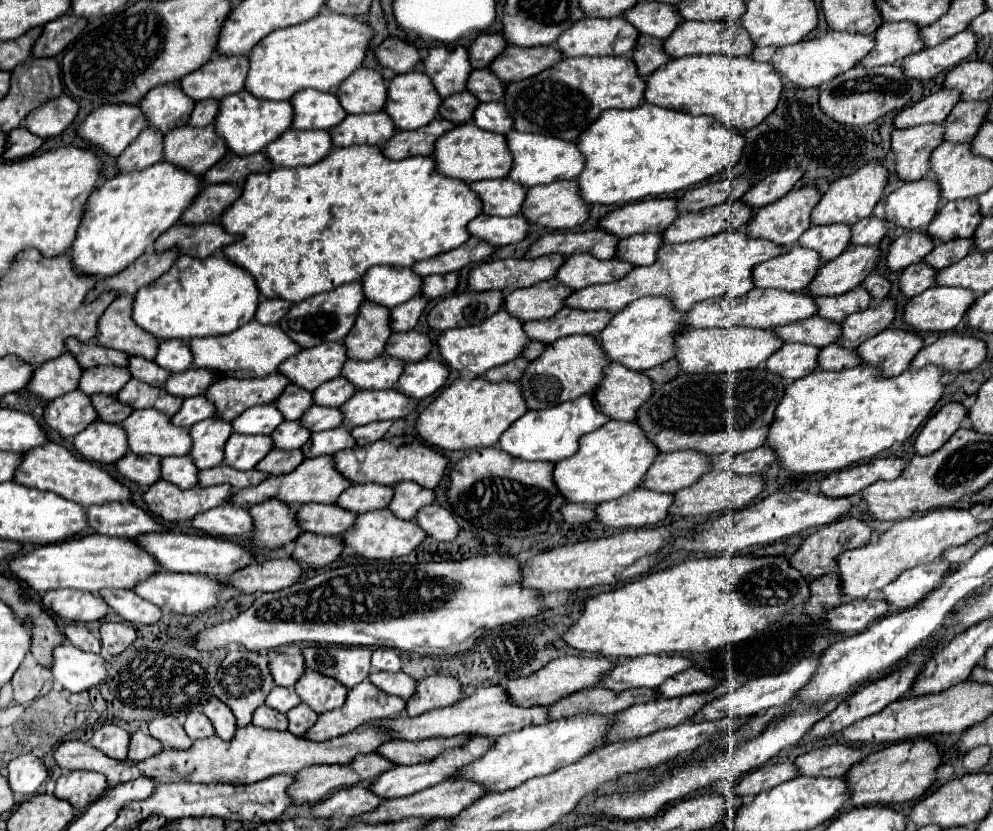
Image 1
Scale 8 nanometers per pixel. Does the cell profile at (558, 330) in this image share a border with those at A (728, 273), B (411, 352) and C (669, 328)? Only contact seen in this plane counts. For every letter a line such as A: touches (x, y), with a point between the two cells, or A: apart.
A: touches (589, 310)
B: apart
C: touches (604, 326)

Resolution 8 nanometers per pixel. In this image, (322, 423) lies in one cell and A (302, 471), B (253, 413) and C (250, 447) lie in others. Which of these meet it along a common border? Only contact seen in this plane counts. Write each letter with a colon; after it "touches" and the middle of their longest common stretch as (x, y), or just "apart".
A: apart
B: apart
C: apart

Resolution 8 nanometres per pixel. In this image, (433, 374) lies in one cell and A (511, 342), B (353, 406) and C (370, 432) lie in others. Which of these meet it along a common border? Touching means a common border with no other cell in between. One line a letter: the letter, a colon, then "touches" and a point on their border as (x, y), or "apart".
A: touches (445, 365)
B: touches (404, 394)
C: apart

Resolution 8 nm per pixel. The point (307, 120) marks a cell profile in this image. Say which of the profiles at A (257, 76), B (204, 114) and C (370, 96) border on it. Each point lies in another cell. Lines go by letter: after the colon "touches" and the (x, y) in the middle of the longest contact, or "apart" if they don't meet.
A: touches (314, 89)
B: apart
C: touches (339, 103)

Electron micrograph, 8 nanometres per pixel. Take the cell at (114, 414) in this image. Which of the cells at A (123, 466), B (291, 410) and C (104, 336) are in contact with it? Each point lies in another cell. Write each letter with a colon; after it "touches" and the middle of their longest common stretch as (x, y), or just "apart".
A: apart
B: apart
C: apart

